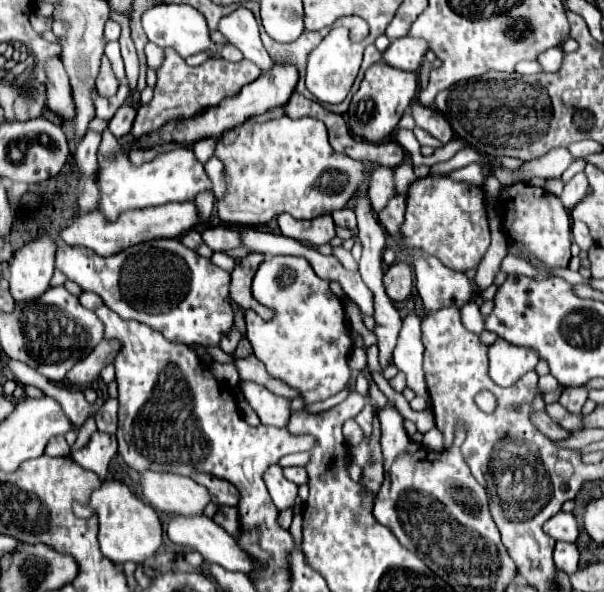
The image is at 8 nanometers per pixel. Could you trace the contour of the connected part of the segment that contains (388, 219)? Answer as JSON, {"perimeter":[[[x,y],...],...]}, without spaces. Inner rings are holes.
{"perimeter":[[[394,196],[388,200],[388,204],[376,214],[378,222],[384,226],[384,230],[394,238],[400,240],[400,226],[404,222],[404,210],[406,210],[406,198]]]}

